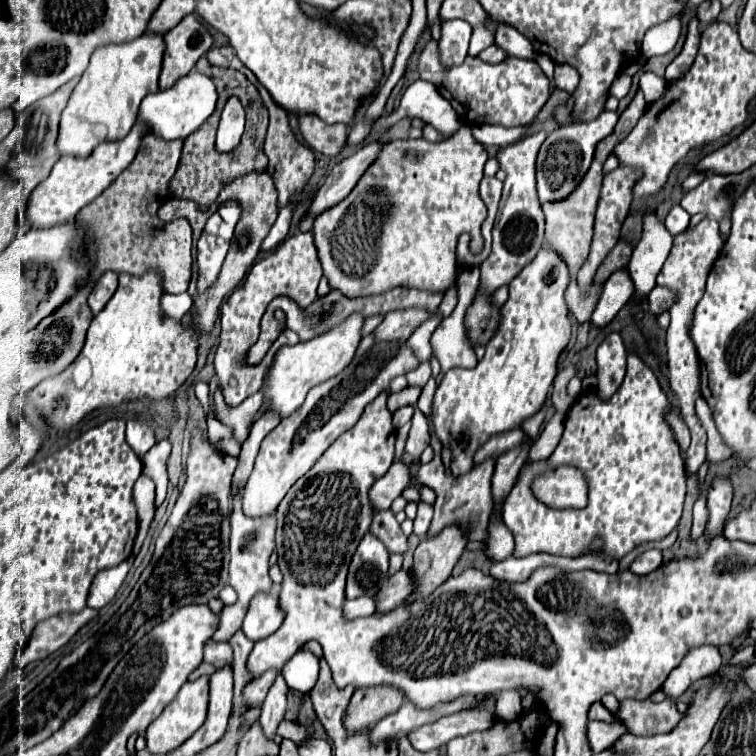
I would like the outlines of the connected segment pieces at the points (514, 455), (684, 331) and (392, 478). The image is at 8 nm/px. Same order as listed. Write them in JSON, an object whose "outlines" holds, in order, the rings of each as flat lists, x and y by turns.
{"outlines":[[[510,450,510,454,504,454,496,462,496,470,492,476,492,500,494,500,494,510,498,520,502,518,504,500,508,498,524,460,526,460,526,450]],[[710,218,700,220,696,228,674,236,674,246,670,250,670,256,658,274,658,286,666,286,676,294,676,302,670,308,670,326,666,330,667,369,669,384,680,402,682,418,692,434,692,442,686,450,686,466,690,472,698,472,698,468,706,460,706,430,702,428,694,412,694,402,700,396,700,360,696,356,696,348,690,338,690,328,694,320,694,310,706,288,706,278,722,246,724,246,724,238,720,234,718,222]],[[400,460,392,464,392,468,378,480,372,484,368,496,370,496,370,504,376,510,388,510,392,500,398,498,402,494,402,490,410,484,410,474,408,474,408,466,402,464]]]}

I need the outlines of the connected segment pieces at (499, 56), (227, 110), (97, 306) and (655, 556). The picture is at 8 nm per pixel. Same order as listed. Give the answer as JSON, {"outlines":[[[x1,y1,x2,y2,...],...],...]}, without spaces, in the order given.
{"outlines":[[[488,46,486,50,482,50,478,54,478,58,484,60,484,62,490,62,490,64,496,64,496,62,502,62,506,58,506,52,500,50,498,46]],[[230,96,220,118,220,126,218,126,216,152,220,154,232,152,240,144,242,132,244,132,244,108,236,96]],[[112,270,104,272,88,298,88,306,92,308,92,314,98,314,108,304,108,300,114,296,116,288,118,288,118,274]],[[648,550,648,552,640,554,640,556,632,562,630,570,632,570,634,574,648,574,648,572,656,570,660,564,662,564,662,552,658,552,658,550]]]}

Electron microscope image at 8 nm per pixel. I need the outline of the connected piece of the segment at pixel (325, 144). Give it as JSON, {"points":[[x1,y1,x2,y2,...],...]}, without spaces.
{"points":[[300,114,298,128,300,128,306,144,312,150,322,152,326,156,336,156,342,150,342,146,346,144,346,136,348,136,348,128,344,124,340,124,340,122,326,124,324,120,320,120,314,114]]}

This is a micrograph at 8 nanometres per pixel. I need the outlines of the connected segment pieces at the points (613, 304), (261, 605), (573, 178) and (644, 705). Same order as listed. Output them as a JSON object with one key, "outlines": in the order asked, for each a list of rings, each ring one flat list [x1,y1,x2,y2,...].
{"outlines":[[[624,270,610,274,610,278,604,282,600,300,592,314,594,326,606,326,616,316,616,312,628,302,632,292,634,292,634,284]],[[272,590,272,594,256,594,254,602,250,602,250,610,244,618,242,632,248,636,248,640,258,642,270,636,278,626,282,624,284,612,278,604,278,592]],[[604,110,598,118,590,122,564,124,548,134,536,160,536,182,538,182,540,202,564,198,566,194,570,194,570,190,574,190,574,186,582,180,582,174,586,174,586,170,590,168,596,144,614,130,616,120,618,120,616,112]],[[666,698,660,704,648,700,626,700,620,702,618,718,628,726,632,734,656,736,674,730,674,726,680,724,684,714,678,712,672,698]]]}

